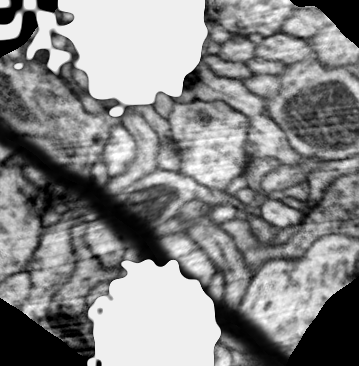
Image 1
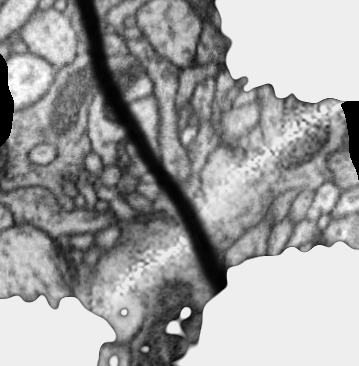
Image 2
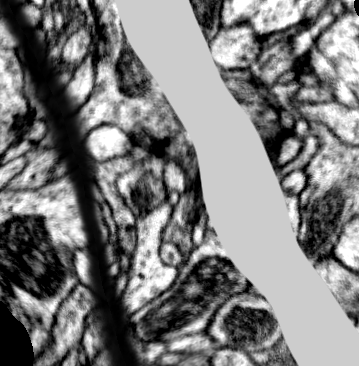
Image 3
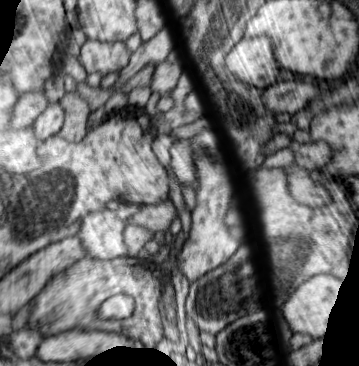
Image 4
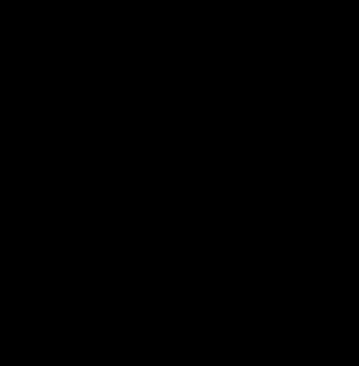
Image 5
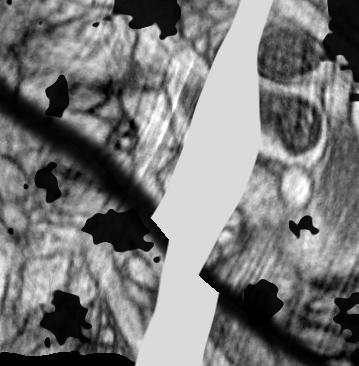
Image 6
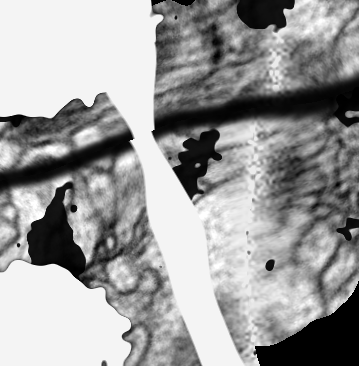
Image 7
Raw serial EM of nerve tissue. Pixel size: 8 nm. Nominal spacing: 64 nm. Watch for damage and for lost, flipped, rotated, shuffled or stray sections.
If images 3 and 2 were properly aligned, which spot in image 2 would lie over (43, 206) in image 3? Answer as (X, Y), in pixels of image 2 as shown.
(273, 182)

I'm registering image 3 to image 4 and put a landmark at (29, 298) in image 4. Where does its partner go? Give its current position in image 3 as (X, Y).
(83, 333)

